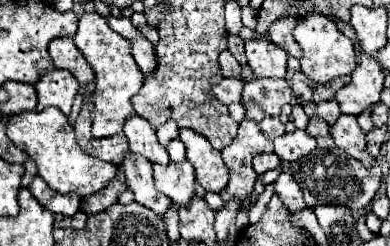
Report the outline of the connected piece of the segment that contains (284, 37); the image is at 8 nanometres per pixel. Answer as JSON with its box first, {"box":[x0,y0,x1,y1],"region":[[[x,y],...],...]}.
{"box":[268,16,302,58],"region":[[[296,16],[282,18],[282,20],[278,20],[278,22],[274,22],[274,24],[270,26],[270,34],[268,34],[268,38],[270,38],[272,44],[284,48],[284,50],[286,50],[290,56],[294,56],[294,58],[300,58],[300,56],[302,56],[302,50],[300,50],[298,42],[296,42],[294,36],[292,36],[292,30],[294,30],[294,26],[296,26],[298,22],[300,22],[300,18],[296,18]]]}

